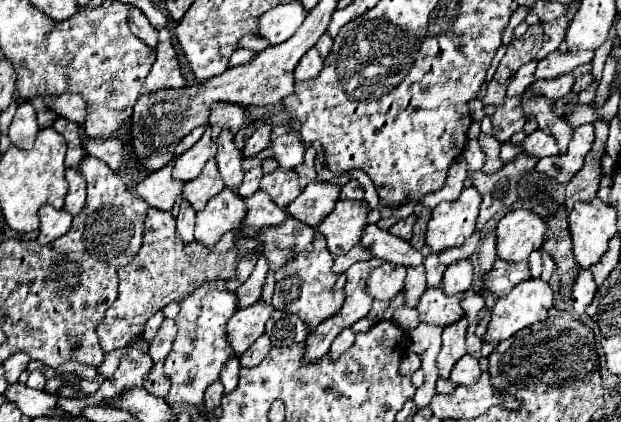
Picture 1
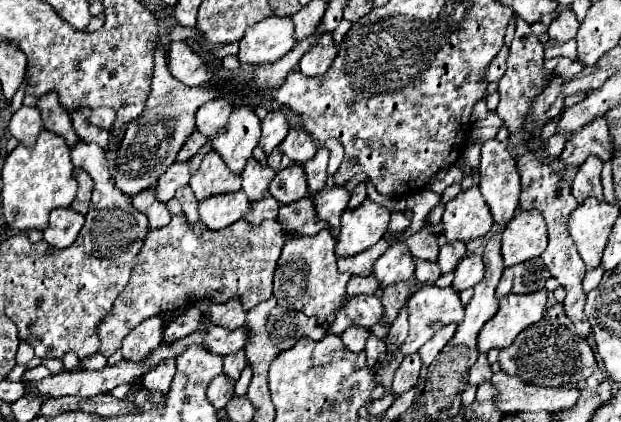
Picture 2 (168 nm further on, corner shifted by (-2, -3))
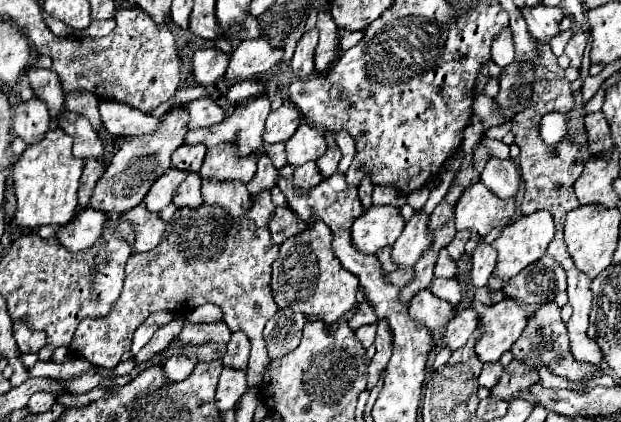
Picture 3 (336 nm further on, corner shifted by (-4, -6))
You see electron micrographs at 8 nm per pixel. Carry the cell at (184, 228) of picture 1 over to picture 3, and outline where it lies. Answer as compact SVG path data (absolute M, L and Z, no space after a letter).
M190 173L180 187L174 193L174 205L176 207L200 207L202 205L202 197L200 197L200 179L198 173Z

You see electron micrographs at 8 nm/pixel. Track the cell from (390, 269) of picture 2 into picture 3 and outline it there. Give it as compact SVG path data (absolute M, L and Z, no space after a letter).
M416 213L404 227L398 241L392 245L392 261L398 267L414 267L420 255L430 247L430 233L426 233L426 217Z

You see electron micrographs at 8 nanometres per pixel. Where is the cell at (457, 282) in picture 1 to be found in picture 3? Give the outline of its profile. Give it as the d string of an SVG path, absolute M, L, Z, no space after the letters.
M478 243L476 251L472 253L470 283L474 287L486 287L488 277L494 273L494 267L496 267L496 251L486 243Z

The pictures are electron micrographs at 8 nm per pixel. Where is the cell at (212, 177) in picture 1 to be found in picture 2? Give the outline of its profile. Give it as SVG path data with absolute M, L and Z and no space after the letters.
M210 150L198 172L190 178L190 186L196 194L198 200L204 200L214 194L224 194L224 192L236 192L242 188L240 184L240 174L234 174L226 162L220 158L218 152Z

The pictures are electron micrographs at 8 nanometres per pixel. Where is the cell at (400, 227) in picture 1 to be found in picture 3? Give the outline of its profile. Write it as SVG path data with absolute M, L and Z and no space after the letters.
M442 249L442 251L440 251L440 255L438 255L434 275L436 275L436 277L446 277L446 279L456 277L456 261L452 261L452 259L450 259L450 255L448 255L448 251L446 251L446 249Z

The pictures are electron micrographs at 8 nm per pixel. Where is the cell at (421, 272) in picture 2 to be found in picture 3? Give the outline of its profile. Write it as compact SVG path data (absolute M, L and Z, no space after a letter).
M434 277L434 283L430 285L430 291L436 297L446 299L454 307L460 303L460 285L458 285L456 279L440 279L440 277Z

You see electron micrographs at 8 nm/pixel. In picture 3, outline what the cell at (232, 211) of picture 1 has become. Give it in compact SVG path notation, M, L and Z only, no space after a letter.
M202 183L202 199L206 205L222 207L230 219L242 219L252 207L252 197L244 183Z

